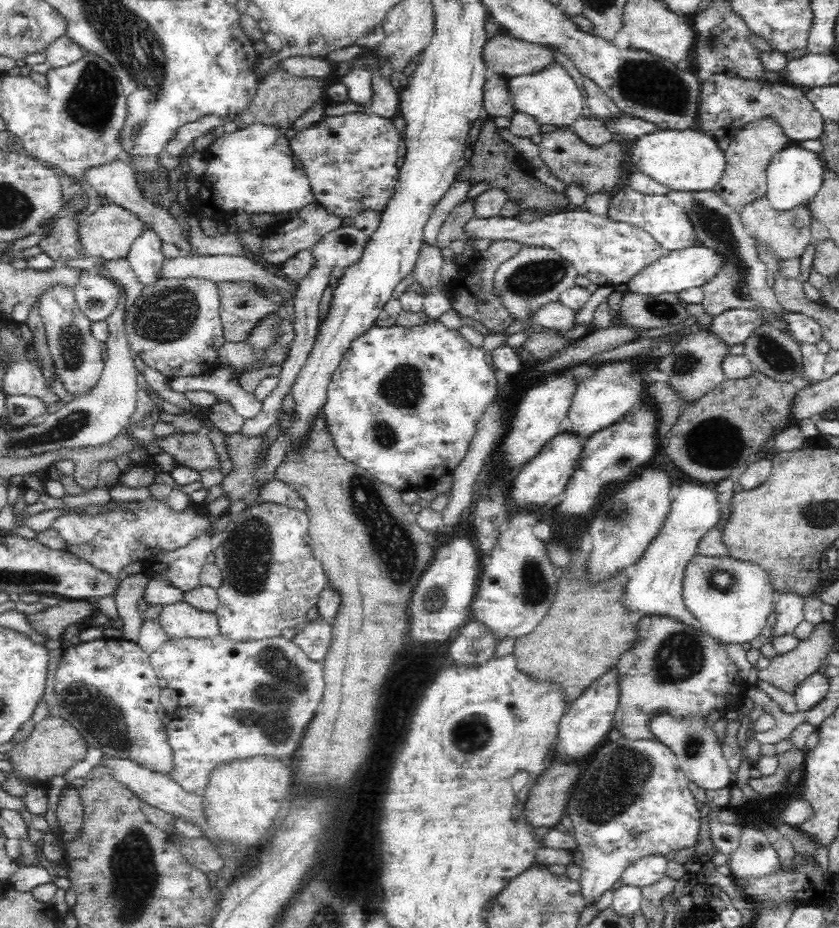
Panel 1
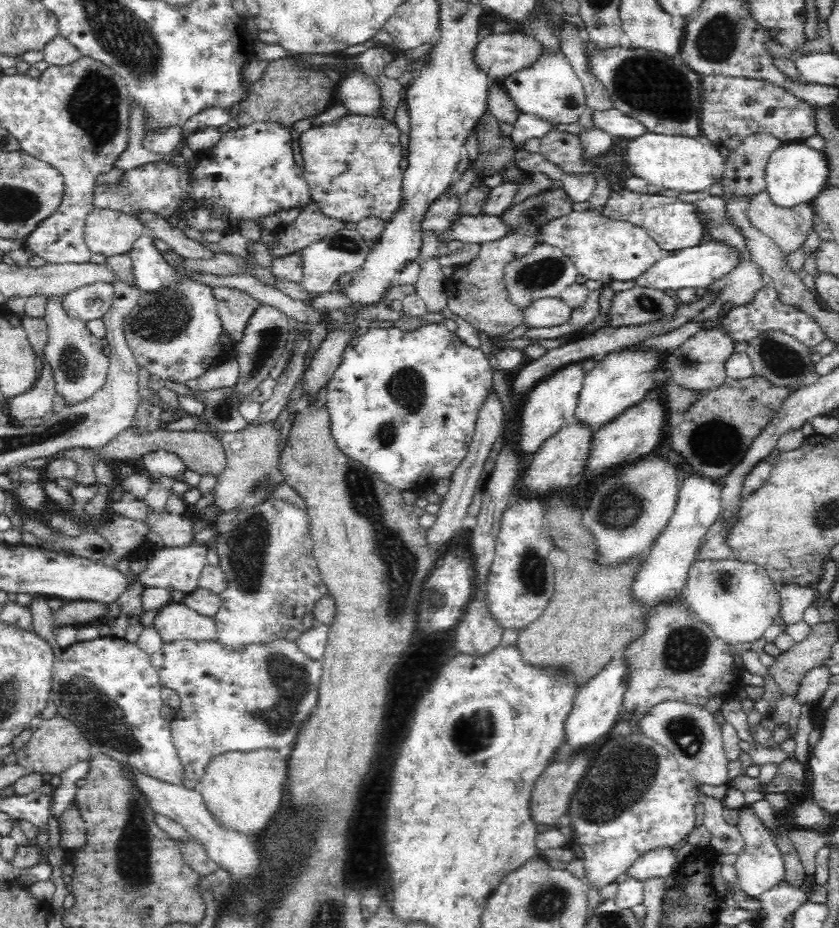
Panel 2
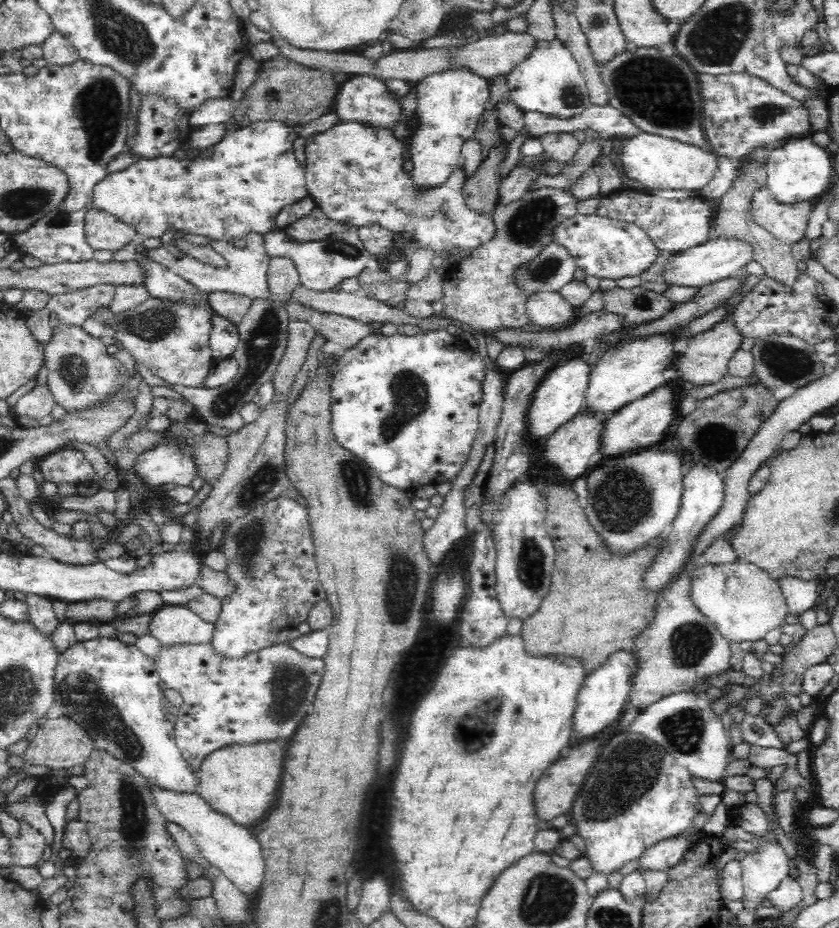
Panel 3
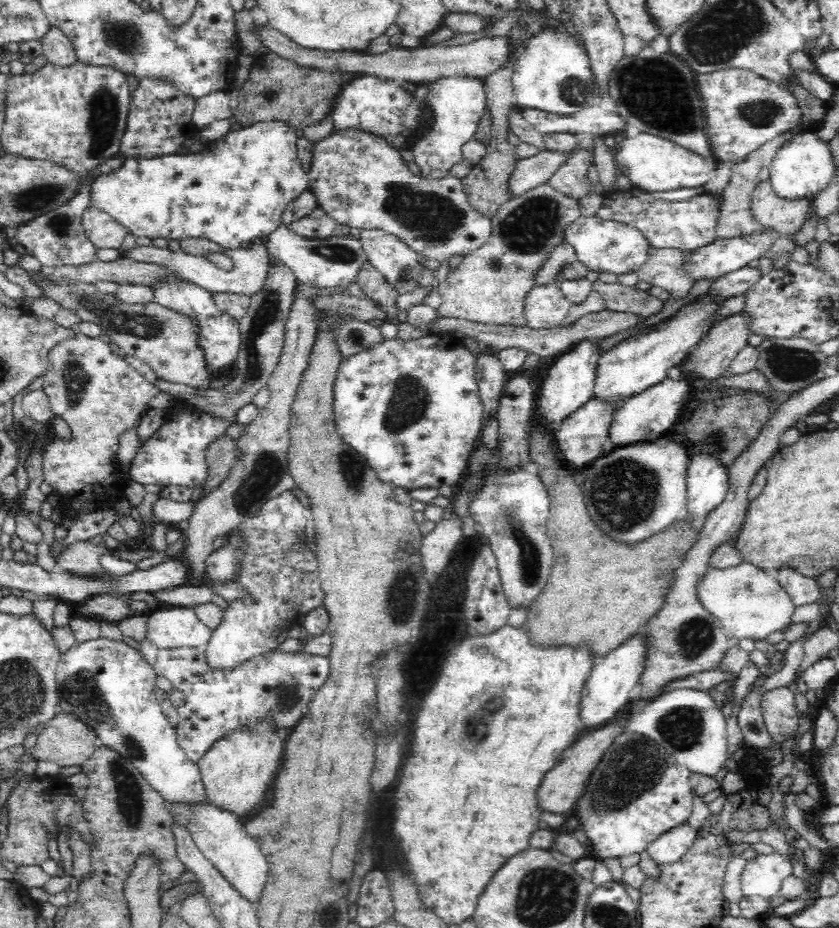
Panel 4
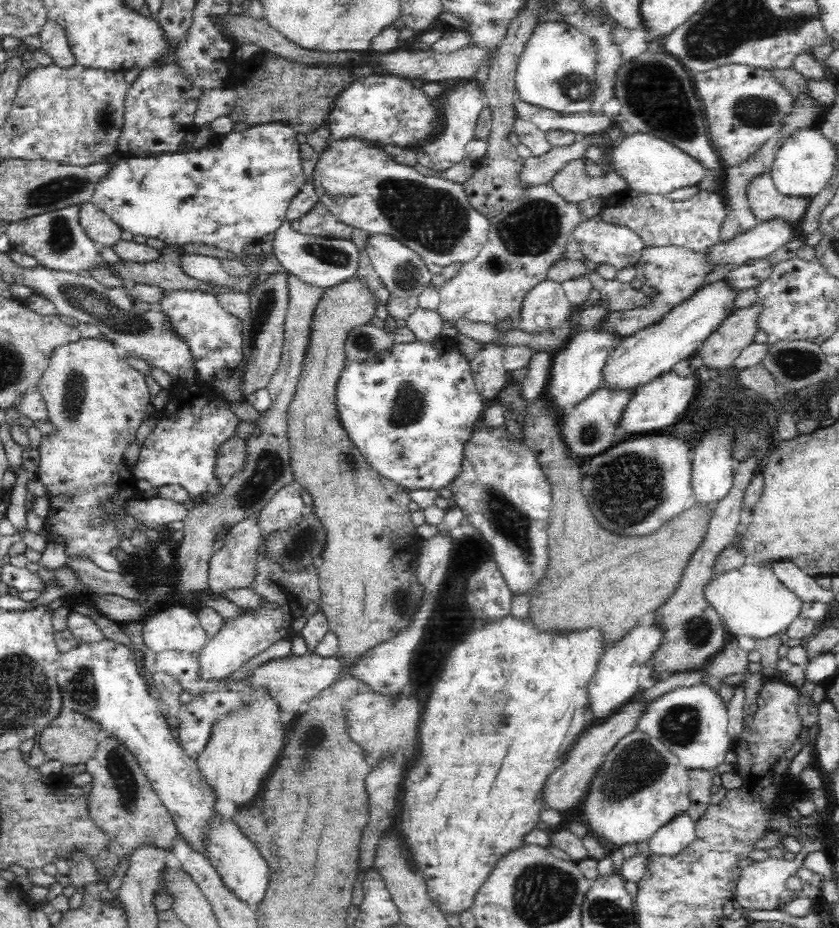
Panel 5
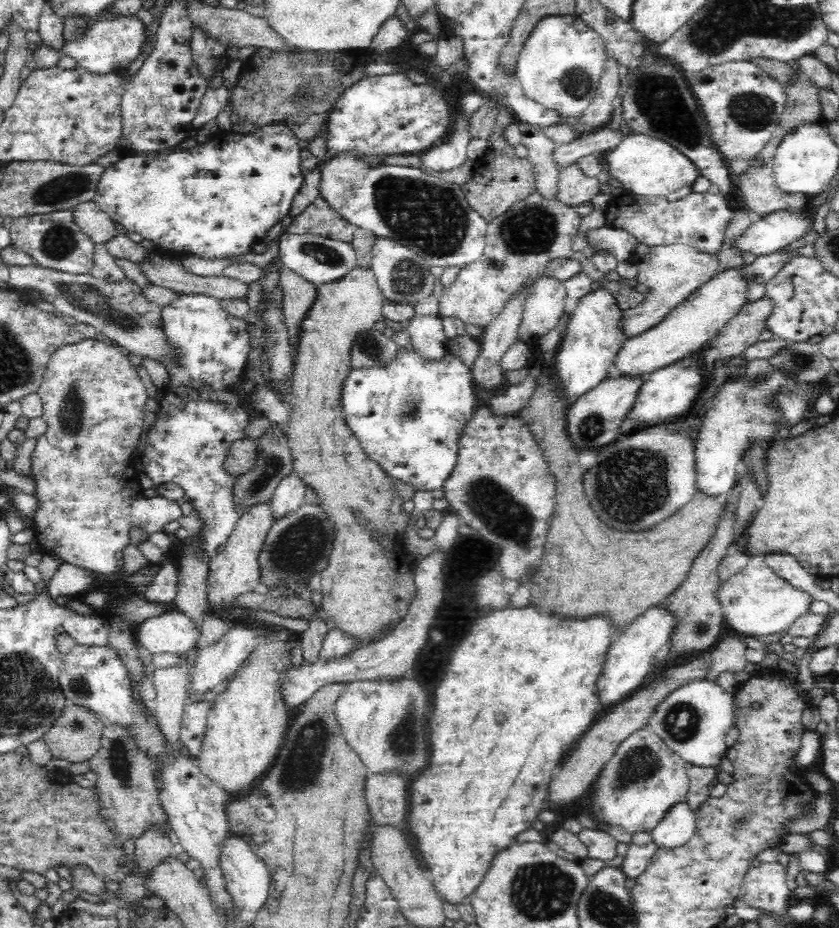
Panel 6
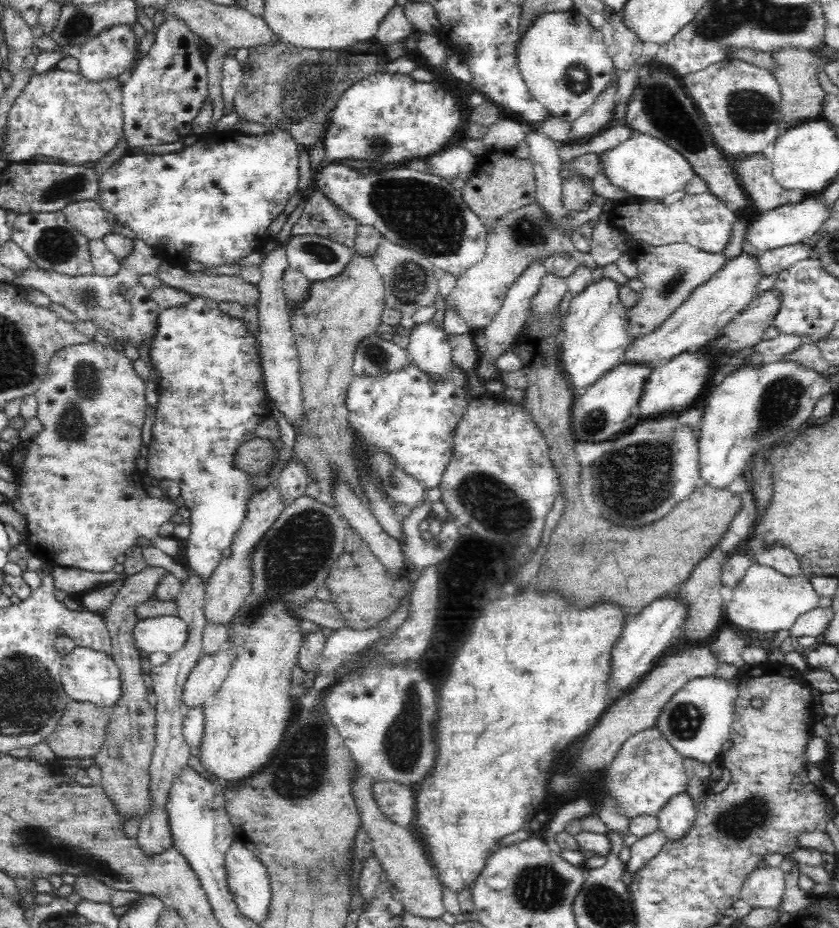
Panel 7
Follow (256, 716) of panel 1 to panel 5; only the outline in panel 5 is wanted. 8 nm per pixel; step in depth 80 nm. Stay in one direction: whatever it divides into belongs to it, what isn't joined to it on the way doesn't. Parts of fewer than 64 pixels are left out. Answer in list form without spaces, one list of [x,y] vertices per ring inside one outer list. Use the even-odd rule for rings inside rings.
[[[165,650],[157,653],[155,669],[168,674],[182,691],[192,694],[190,704],[183,704],[177,716],[178,738],[186,756],[195,761],[208,745],[216,724],[228,714],[238,714],[250,707],[266,691],[268,697],[276,703],[281,718],[286,721],[300,714],[303,707],[325,690],[344,670],[334,657],[321,657],[313,652],[303,656],[289,655],[270,659],[269,662],[256,666],[244,678],[232,680],[226,678],[204,679],[201,677],[201,661],[198,652]]]

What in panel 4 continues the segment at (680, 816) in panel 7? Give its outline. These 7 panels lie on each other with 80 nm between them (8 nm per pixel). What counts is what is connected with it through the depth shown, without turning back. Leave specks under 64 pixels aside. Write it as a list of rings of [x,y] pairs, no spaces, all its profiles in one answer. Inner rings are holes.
[[[687,824],[678,826],[648,846],[648,856],[656,866],[668,866],[678,862],[685,852],[694,844],[697,833]]]

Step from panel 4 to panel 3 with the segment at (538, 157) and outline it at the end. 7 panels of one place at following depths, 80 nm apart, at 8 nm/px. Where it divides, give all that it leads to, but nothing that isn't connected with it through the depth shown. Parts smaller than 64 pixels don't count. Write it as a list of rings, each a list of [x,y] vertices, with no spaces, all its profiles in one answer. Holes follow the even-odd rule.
[[[521,162],[516,165],[514,170],[508,173],[508,176],[501,179],[500,187],[498,187],[497,208],[508,206],[508,204],[520,200],[538,175],[540,173]]]

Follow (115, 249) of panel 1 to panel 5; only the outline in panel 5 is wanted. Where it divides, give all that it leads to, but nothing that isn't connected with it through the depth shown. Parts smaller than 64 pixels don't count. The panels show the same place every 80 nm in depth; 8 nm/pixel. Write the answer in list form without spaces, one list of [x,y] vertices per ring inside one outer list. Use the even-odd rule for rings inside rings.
[[[84,203],[80,207],[79,216],[85,234],[93,240],[99,253],[103,248],[112,248],[116,242],[120,242],[123,229],[114,223],[108,214],[98,210],[91,203]]]

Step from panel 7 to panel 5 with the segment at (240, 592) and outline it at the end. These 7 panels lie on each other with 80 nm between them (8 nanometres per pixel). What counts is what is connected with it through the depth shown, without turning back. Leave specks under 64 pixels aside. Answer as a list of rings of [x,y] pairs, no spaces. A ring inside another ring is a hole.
[[[257,514],[233,526],[224,536],[224,545],[209,560],[208,590],[223,596],[225,590],[234,587],[247,587],[253,578],[254,561],[259,545],[259,528],[255,523]]]

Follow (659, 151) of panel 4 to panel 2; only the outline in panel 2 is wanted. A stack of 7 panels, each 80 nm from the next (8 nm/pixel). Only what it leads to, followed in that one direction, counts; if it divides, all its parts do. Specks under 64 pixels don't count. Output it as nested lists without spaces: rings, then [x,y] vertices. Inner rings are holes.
[[[648,131],[638,138],[631,139],[627,145],[625,161],[629,170],[634,176],[638,176],[658,188],[677,190],[678,192],[708,191],[712,184],[720,182],[724,172],[724,158],[720,155],[720,148],[711,143],[704,134],[690,137],[690,135],[658,134]]]

